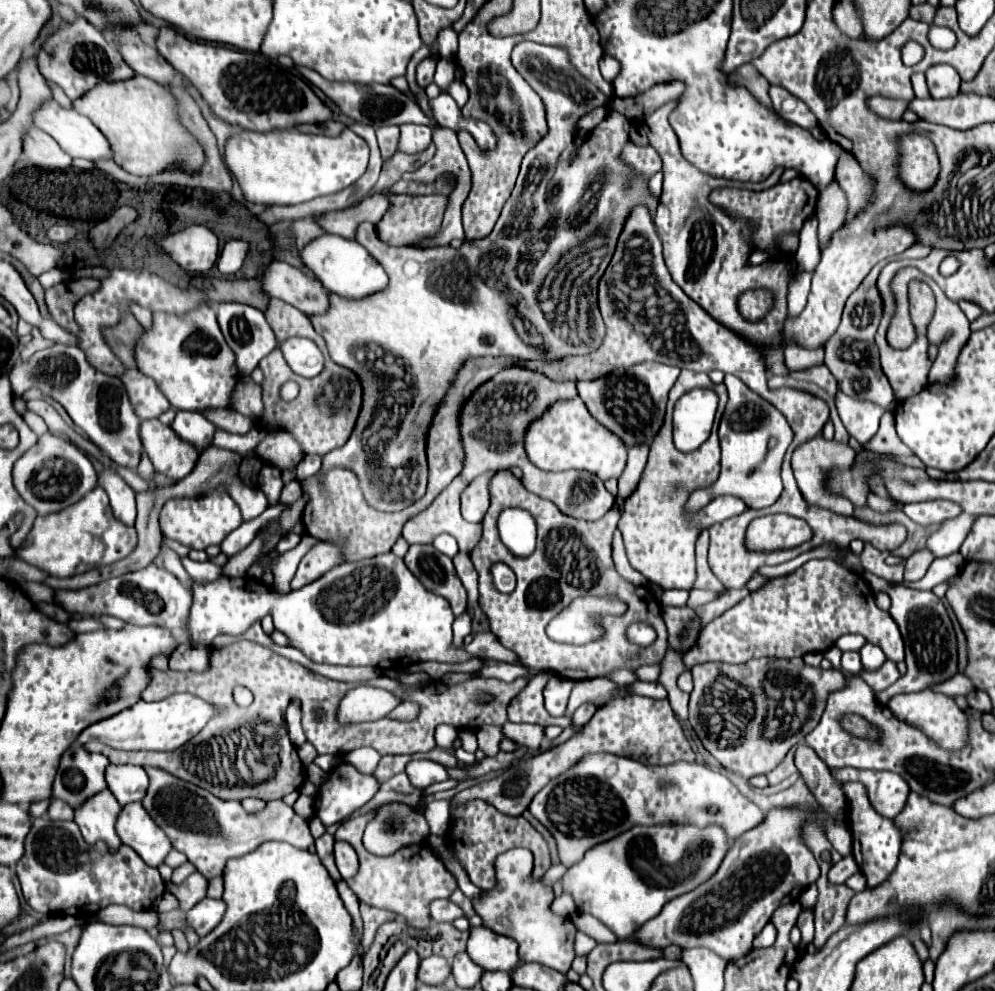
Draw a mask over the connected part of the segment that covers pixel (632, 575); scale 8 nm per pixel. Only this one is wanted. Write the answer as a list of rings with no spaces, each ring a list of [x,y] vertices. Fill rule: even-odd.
[[[614,536],[614,542],[612,542],[612,560],[614,560],[614,566],[616,566],[616,572],[636,584],[636,586],[646,586],[648,580],[644,580],[644,576],[640,572],[636,572],[630,564],[628,564],[628,558],[626,558],[626,552],[624,552],[624,544],[622,544],[622,536]]]

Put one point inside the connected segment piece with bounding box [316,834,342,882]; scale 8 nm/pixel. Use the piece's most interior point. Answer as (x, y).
(324, 845)

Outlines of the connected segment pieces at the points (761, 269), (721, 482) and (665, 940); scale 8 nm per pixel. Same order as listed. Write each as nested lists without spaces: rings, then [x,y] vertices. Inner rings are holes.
[[[668,102],[658,108],[646,122],[644,130],[650,138],[650,146],[660,154],[664,162],[664,188],[658,204],[658,212],[654,218],[658,236],[664,246],[664,260],[674,278],[674,282],[700,304],[716,322],[734,330],[740,338],[756,346],[764,354],[764,362],[768,372],[772,374],[788,374],[784,366],[784,320],[786,320],[786,290],[793,276],[790,266],[784,261],[770,260],[757,266],[748,266],[748,256],[752,252],[750,232],[752,226],[738,218],[728,218],[720,208],[708,202],[708,194],[714,188],[728,186],[726,180],[714,178],[710,174],[702,174],[694,170],[684,156],[680,154],[678,138],[674,130],[668,126],[668,116],[674,110],[676,102]],[[750,288],[768,288],[776,294],[774,310],[758,324],[746,322],[736,310],[736,298]]]
[[[728,374],[724,384],[728,388],[728,404],[720,420],[722,470],[712,486],[696,490],[690,495],[685,510],[691,516],[716,496],[736,496],[748,508],[766,508],[772,506],[782,494],[780,464],[786,448],[792,442],[792,428],[772,404],[754,394],[740,378]]]
[[[804,806],[772,808],[768,816],[734,840],[718,872],[696,890],[674,898],[662,912],[648,920],[636,934],[642,944],[666,948],[676,944],[680,948],[706,948],[732,962],[752,950],[752,940],[770,922],[770,916],[782,904],[796,902],[804,888],[818,880],[818,862],[802,838],[802,826],[814,822],[834,842],[834,849],[843,857],[851,852],[852,832],[846,814],[836,822],[834,816],[816,808],[808,812]]]

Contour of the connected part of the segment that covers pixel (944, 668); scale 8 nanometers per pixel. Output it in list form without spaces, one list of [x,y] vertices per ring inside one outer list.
[[[864,572],[864,578],[874,590],[882,590],[890,596],[888,614],[900,626],[904,646],[906,646],[906,666],[908,666],[906,676],[896,680],[896,684],[888,686],[886,690],[876,692],[876,700],[880,704],[888,704],[888,700],[896,694],[920,692],[920,690],[926,690],[928,686],[934,686],[934,684],[940,684],[940,682],[952,678],[958,672],[956,670],[956,662],[958,662],[958,658],[956,658],[956,636],[954,636],[952,622],[950,622],[946,608],[940,602],[940,598],[936,598],[932,592],[920,592],[920,590],[912,590],[906,586],[894,586],[892,588],[886,580],[882,580],[870,572]]]

